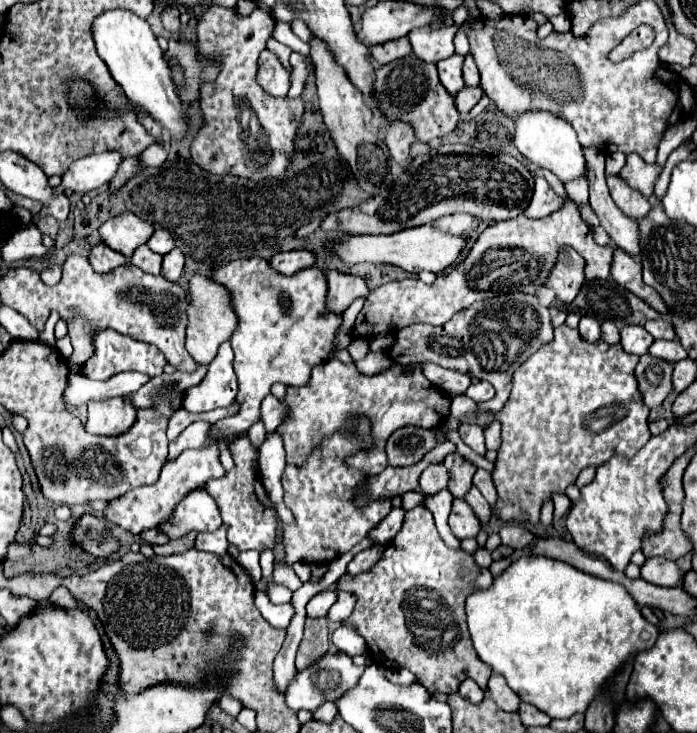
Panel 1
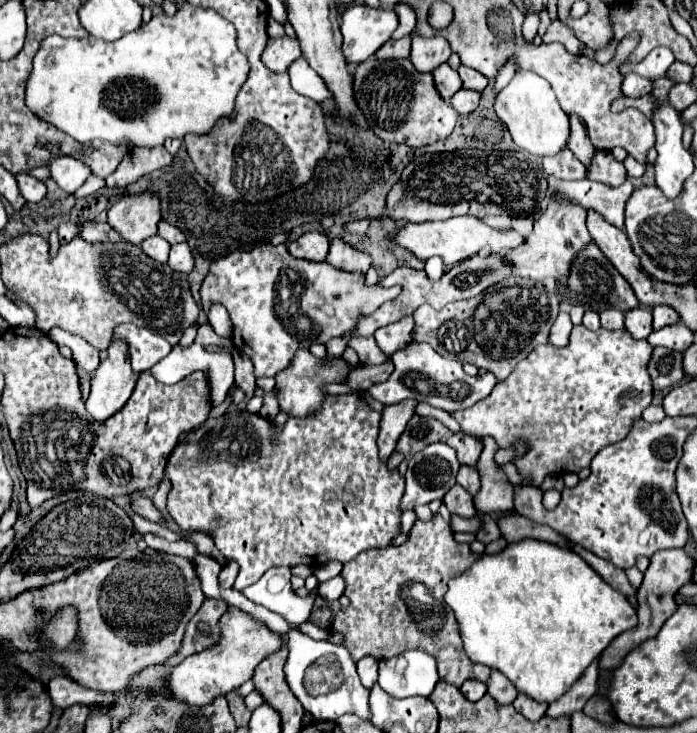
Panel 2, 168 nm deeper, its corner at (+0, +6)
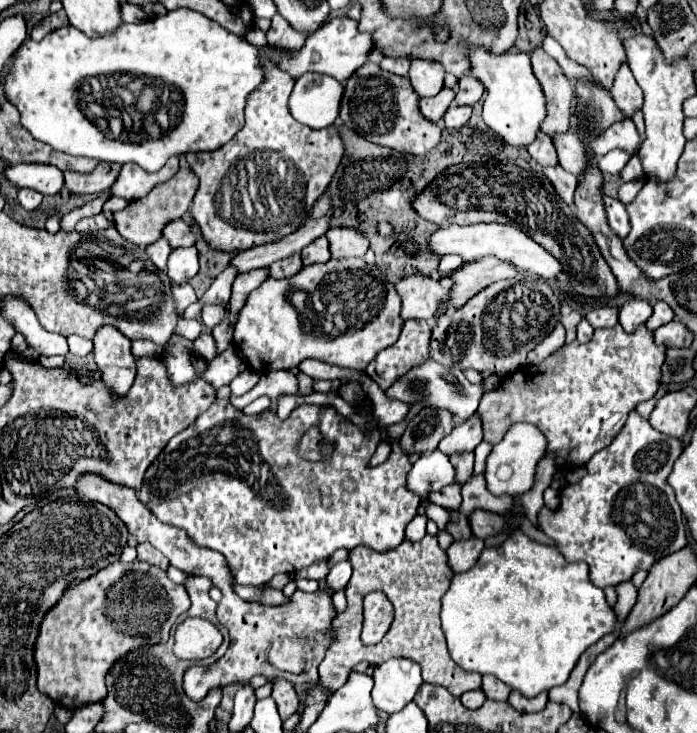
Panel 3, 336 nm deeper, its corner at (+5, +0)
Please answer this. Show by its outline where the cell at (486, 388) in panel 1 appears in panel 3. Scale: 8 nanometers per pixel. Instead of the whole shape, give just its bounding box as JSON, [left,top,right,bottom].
[384,360,498,420]

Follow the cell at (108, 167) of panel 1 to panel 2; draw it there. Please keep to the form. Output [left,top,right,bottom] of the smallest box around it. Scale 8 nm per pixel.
[47,156,91,194]

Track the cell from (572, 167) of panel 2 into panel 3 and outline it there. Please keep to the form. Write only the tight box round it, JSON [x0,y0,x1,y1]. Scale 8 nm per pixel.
[526,132,558,168]

